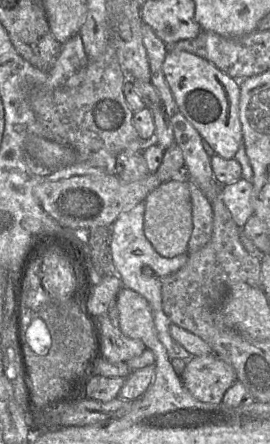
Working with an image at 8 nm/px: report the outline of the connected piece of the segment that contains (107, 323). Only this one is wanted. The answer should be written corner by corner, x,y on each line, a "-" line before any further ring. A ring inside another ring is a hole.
117,303
111,304
106,313
96,315
96,329
99,339
98,351
111,362
126,363
140,356
147,348
141,340
129,338
122,333

